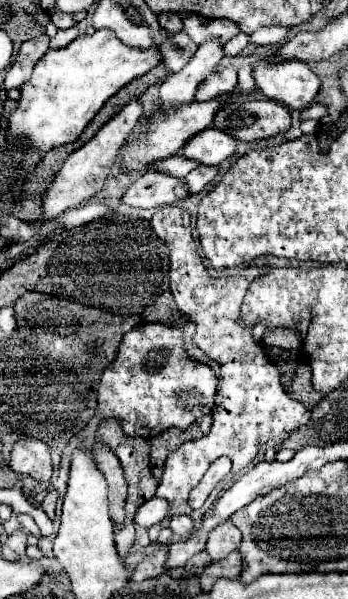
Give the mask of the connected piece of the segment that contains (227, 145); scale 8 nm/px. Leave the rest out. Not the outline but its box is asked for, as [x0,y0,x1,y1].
[181,129,237,165]

